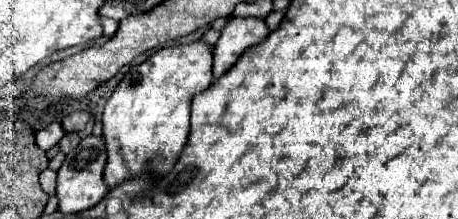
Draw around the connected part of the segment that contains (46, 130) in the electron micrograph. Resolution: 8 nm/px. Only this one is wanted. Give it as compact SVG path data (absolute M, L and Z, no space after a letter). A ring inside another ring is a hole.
M49 123L47 127L43 127L41 131L37 131L37 145L47 151L51 149L53 145L57 145L61 141L61 137L65 135L65 129L61 127L61 123Z

